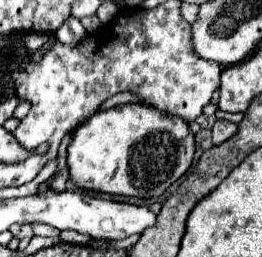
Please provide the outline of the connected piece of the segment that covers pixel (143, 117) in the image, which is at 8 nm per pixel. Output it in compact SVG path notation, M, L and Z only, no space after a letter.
M127 103L97 111L73 131L67 165L79 189L149 199L161 197L191 167L193 155L195 139L183 119L173 119L151 105Z

